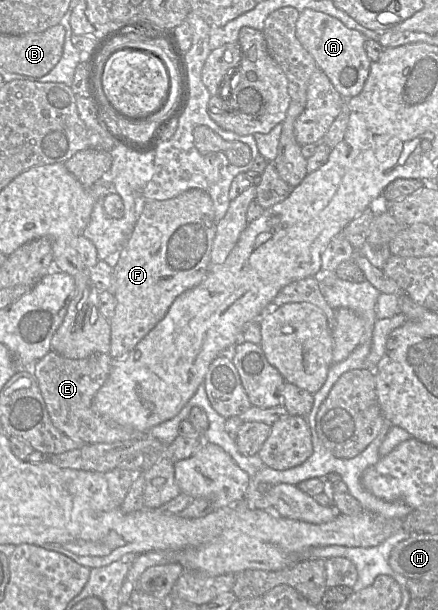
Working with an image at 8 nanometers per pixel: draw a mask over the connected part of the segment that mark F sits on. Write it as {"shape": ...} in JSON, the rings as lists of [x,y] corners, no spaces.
{"shape":[[[190,189],[167,200],[147,200],[134,231],[120,250],[119,260],[113,268],[112,293],[117,305],[111,325],[110,355],[124,358],[166,316],[178,296],[199,285],[210,271],[211,250],[217,223],[213,201],[201,189]]]}

